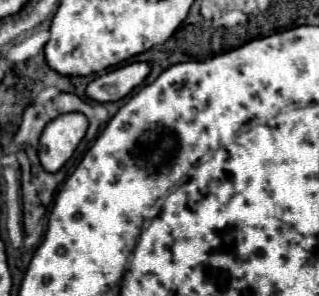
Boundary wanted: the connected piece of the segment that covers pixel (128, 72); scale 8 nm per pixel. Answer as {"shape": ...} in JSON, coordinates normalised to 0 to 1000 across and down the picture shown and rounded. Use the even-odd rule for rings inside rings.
{"shape":[[[420,206],[364,233],[332,233],[288,280],[276,280],[270,314],[282,334],[313,348],[370,341],[395,328],[420,294],[433,294],[464,260],[464,247],[464,206]]]}

